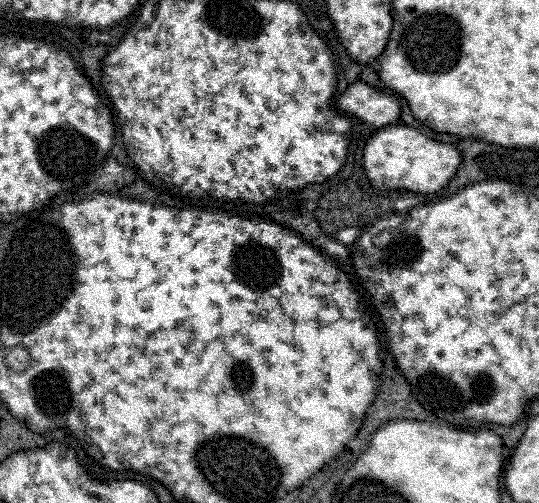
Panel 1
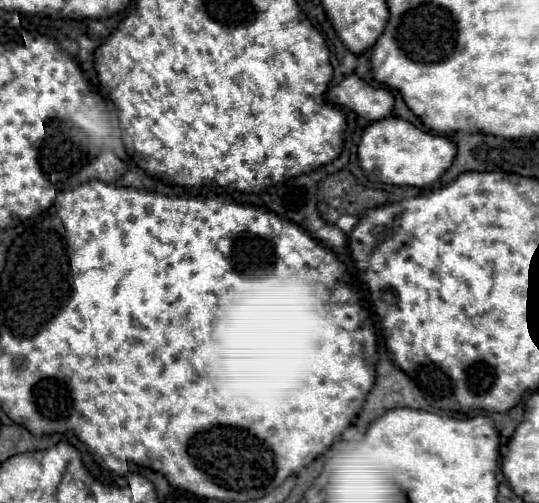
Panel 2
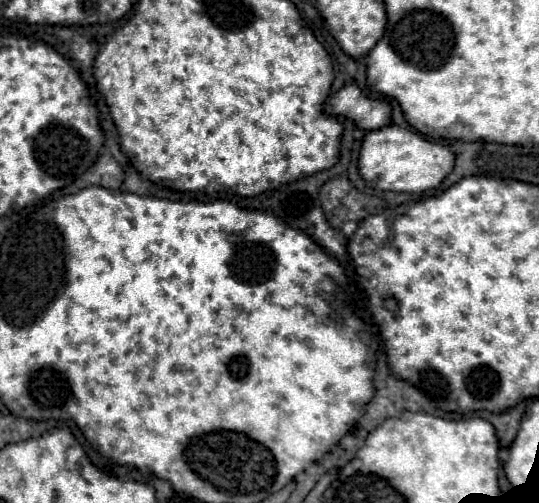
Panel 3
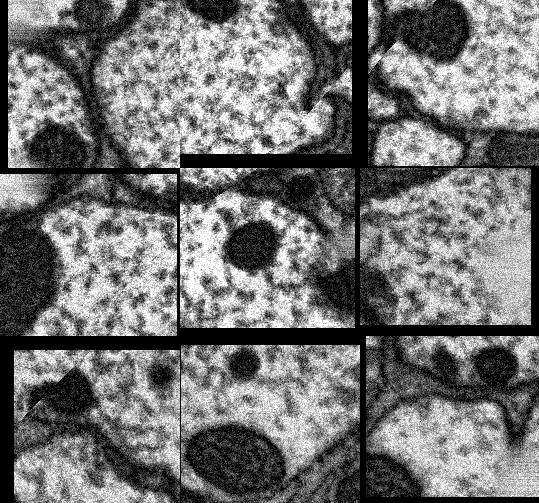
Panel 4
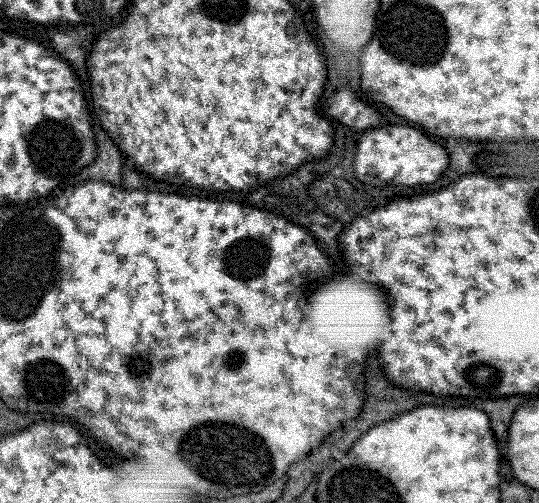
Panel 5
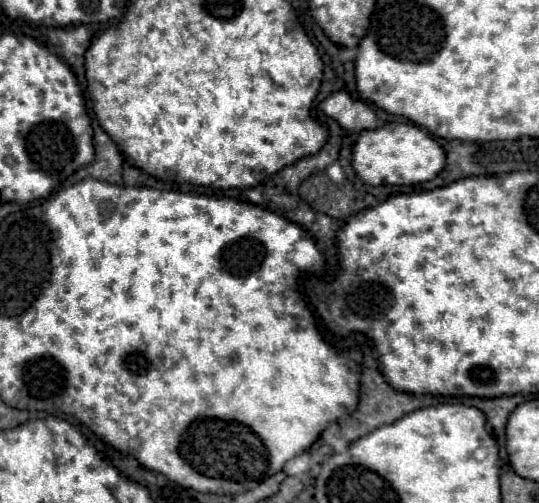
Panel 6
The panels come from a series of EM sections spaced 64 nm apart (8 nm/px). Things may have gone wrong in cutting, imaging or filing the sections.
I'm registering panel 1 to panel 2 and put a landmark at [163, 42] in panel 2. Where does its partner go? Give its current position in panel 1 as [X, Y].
[165, 50]

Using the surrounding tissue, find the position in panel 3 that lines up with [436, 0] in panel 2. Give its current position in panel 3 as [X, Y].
[438, 8]

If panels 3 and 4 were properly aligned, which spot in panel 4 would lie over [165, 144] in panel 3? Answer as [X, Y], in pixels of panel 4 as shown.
[165, 151]

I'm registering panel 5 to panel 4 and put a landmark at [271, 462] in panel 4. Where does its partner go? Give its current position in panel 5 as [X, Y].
[264, 461]

